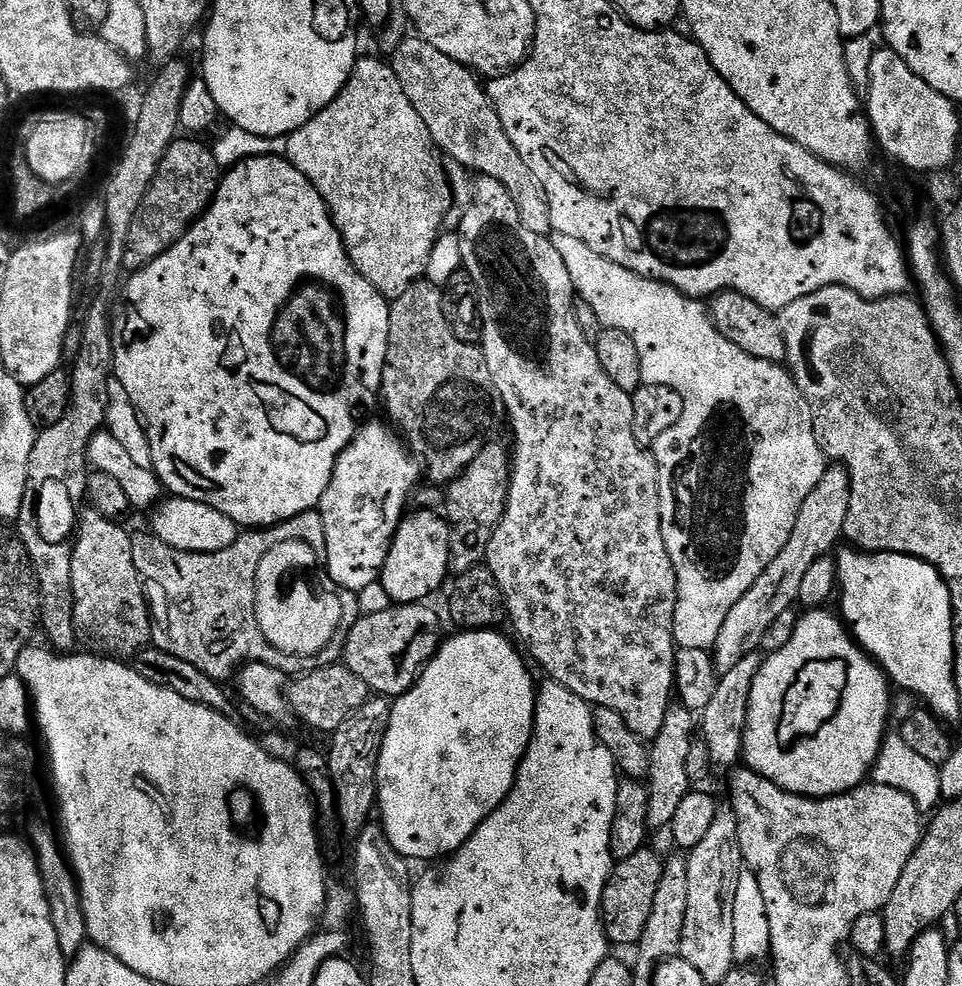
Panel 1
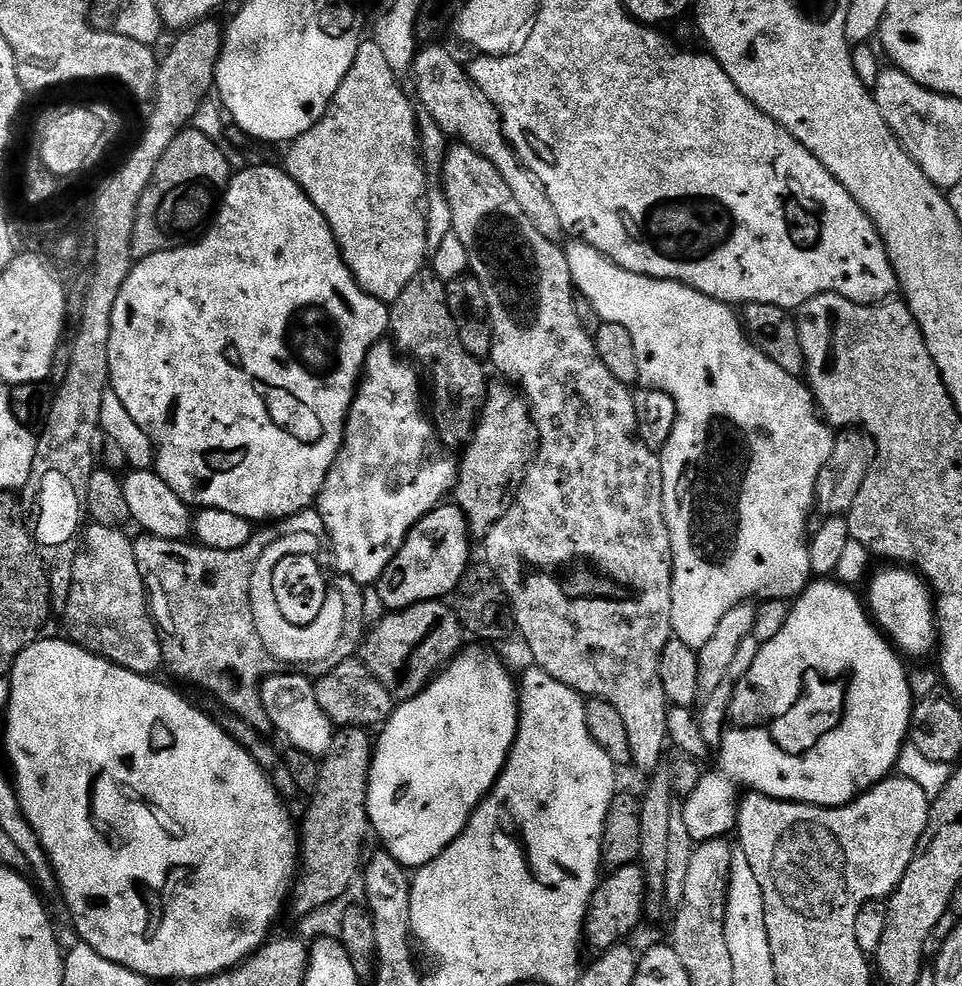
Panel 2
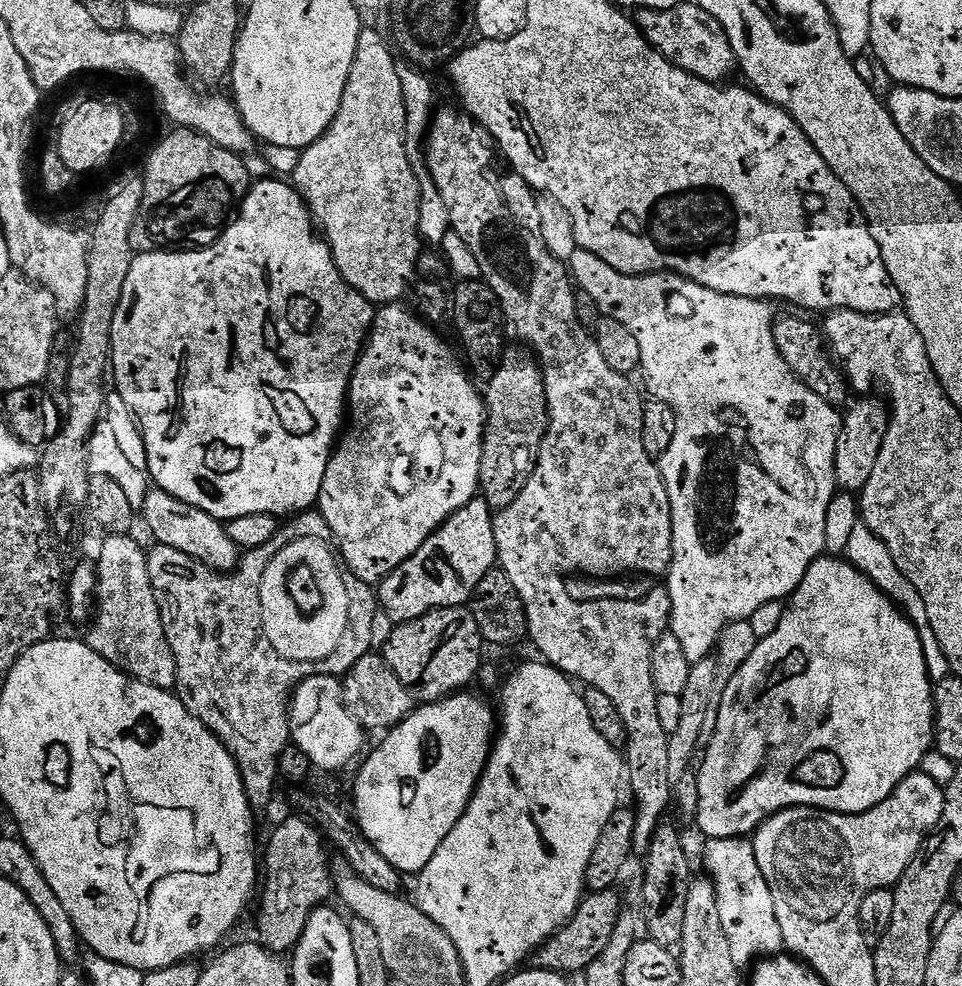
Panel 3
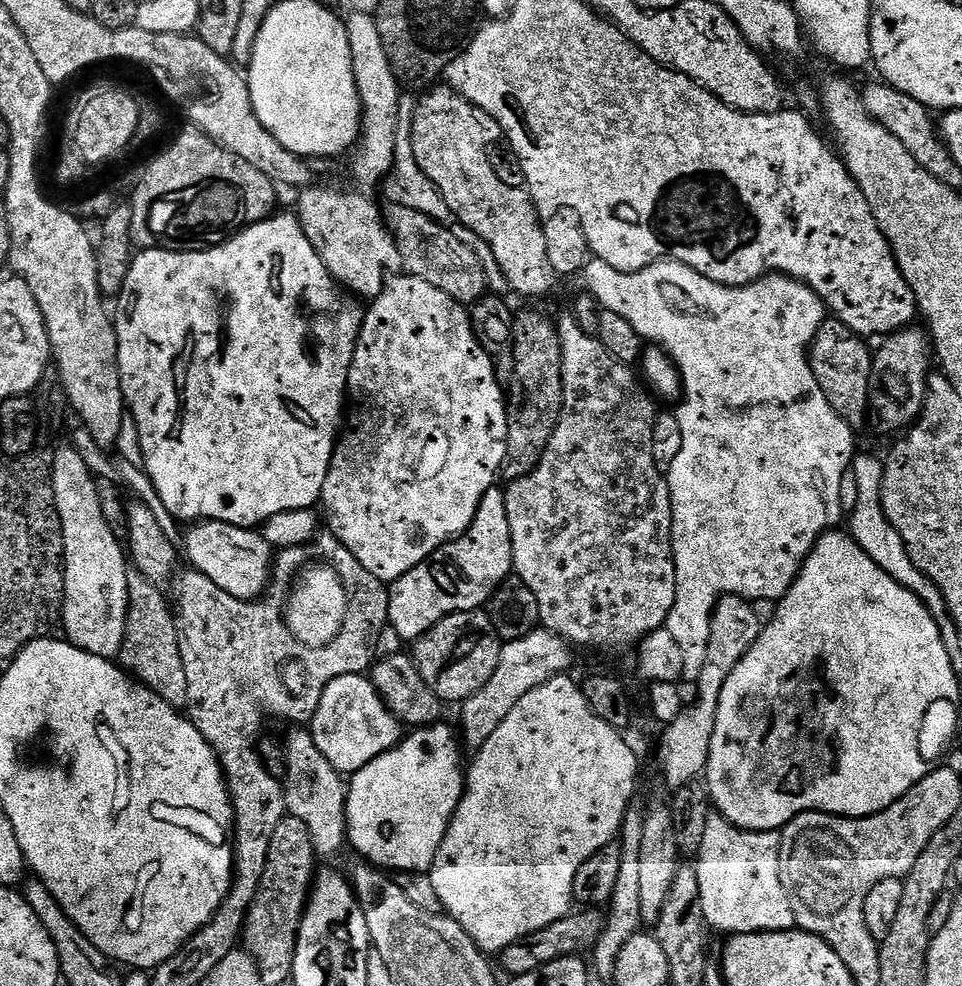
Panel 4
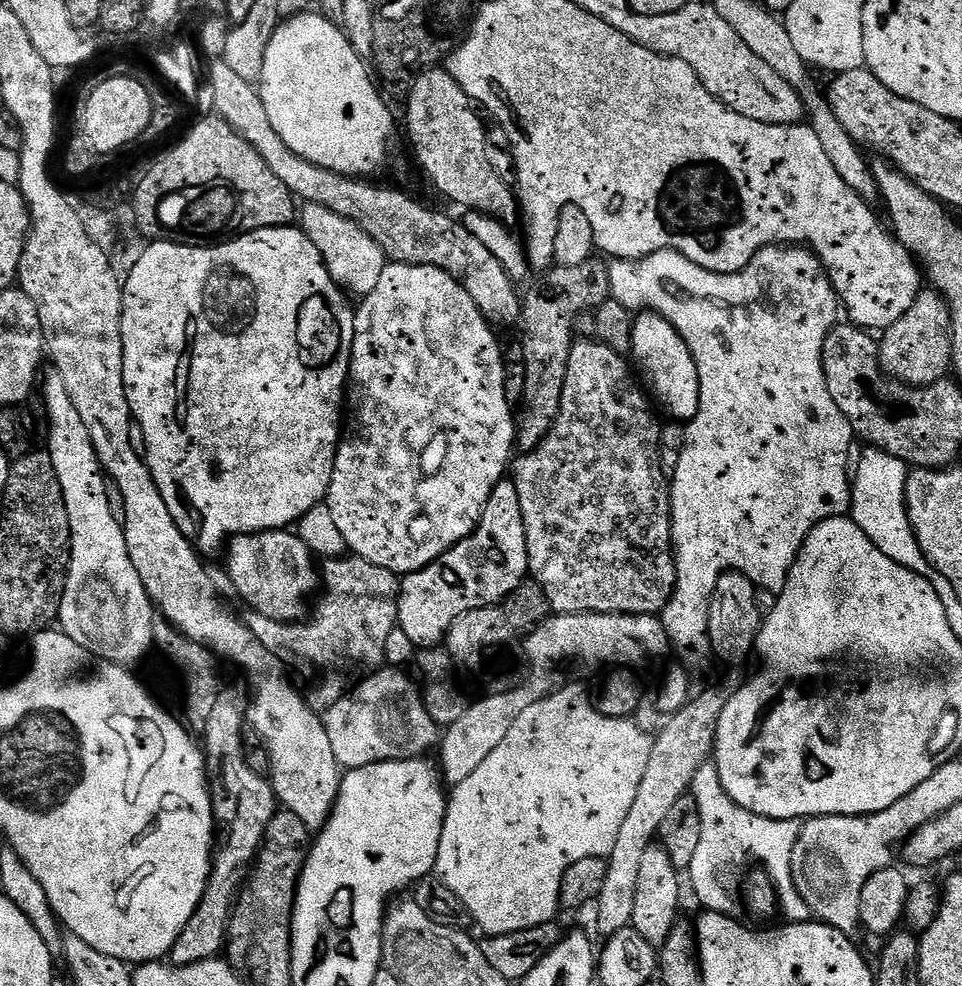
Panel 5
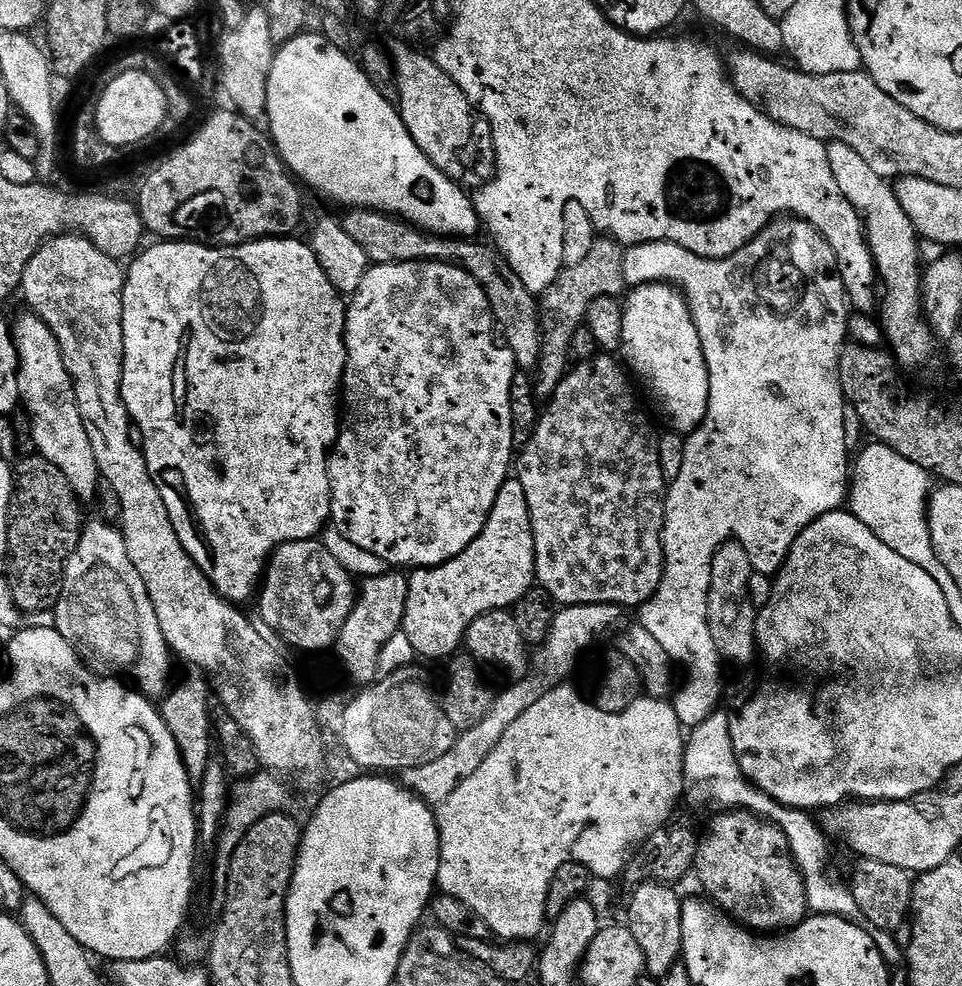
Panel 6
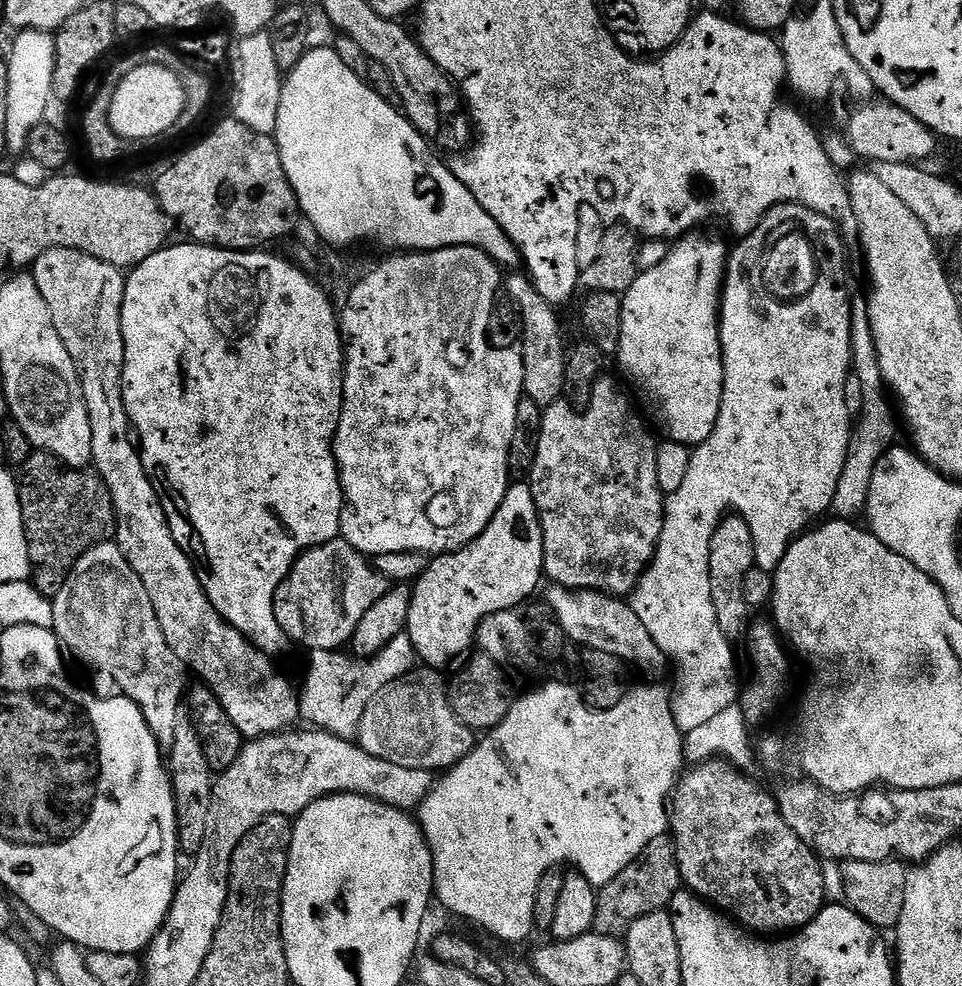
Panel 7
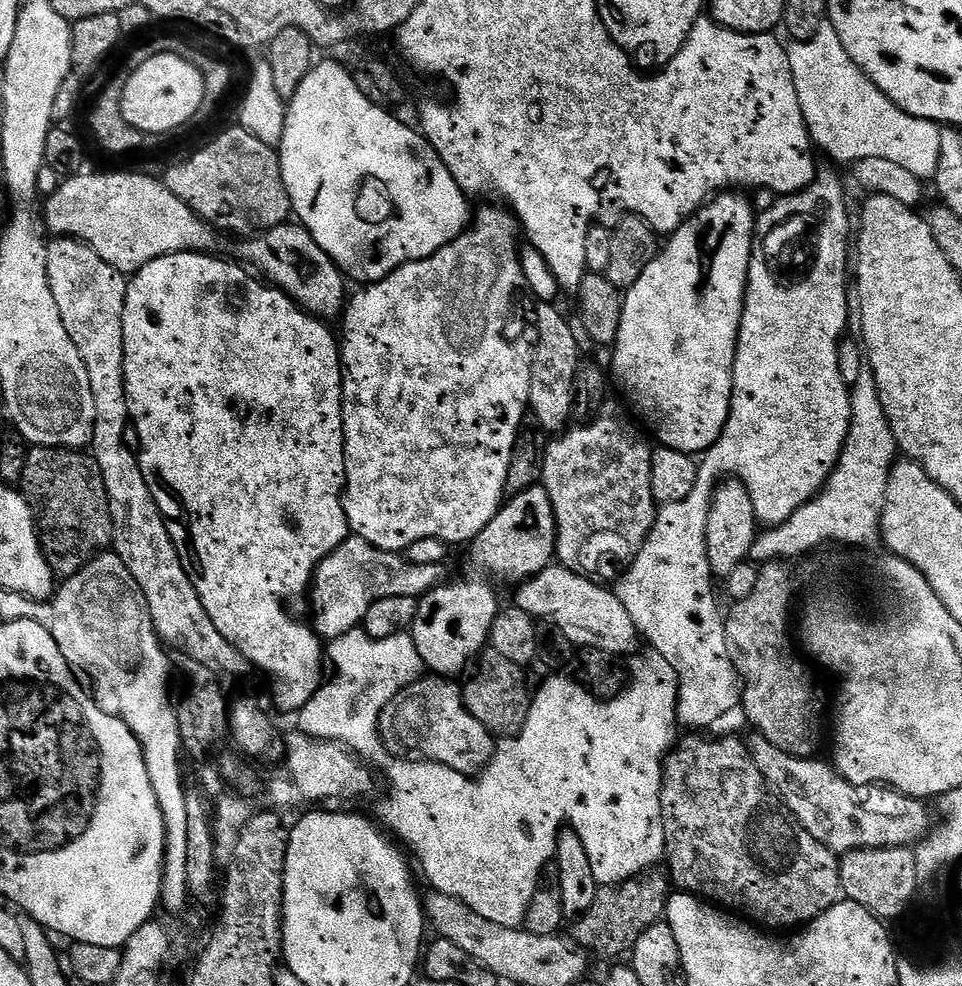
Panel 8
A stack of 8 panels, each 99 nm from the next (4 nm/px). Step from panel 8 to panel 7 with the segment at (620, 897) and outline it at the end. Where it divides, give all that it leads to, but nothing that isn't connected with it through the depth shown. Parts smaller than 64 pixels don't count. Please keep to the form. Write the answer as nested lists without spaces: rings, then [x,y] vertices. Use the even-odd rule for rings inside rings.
[[[665,834],[654,838],[637,863],[631,864],[614,882],[599,889],[596,898],[595,931],[602,936],[623,937],[638,918],[646,914],[665,911],[671,905],[674,894],[682,891],[680,867],[676,857],[676,841]]]

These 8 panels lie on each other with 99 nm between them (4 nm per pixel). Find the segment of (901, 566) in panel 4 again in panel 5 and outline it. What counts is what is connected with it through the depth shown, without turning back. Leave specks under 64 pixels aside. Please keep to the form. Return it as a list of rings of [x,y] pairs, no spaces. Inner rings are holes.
[[[854,442],[847,452],[847,470],[854,474],[850,480],[850,519],[859,526],[862,534],[866,534],[866,538],[870,538],[870,542],[874,542],[874,546],[878,546],[878,550],[882,550],[882,554],[886,554],[886,558],[894,558],[894,562],[906,566],[912,572],[923,573],[926,561],[905,504],[905,481],[910,472],[909,465],[878,448],[863,448],[861,443]]]

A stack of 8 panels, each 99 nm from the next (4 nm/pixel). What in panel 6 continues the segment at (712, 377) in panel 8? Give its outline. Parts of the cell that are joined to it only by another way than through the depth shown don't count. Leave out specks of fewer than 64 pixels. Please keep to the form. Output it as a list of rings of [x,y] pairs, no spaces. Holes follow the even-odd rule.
[[[667,283],[643,284],[627,293],[623,305],[623,363],[660,403],[661,410],[672,423],[669,424],[671,431],[695,432],[708,416],[710,378],[702,338],[684,293]]]

